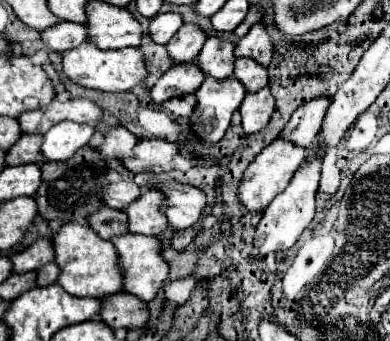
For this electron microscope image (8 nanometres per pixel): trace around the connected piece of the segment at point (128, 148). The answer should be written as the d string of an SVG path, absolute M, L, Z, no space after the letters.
M116 127L104 135L104 143L98 147L98 151L114 159L124 159L134 155L136 145L138 145L138 137L134 133L130 133L124 127Z

